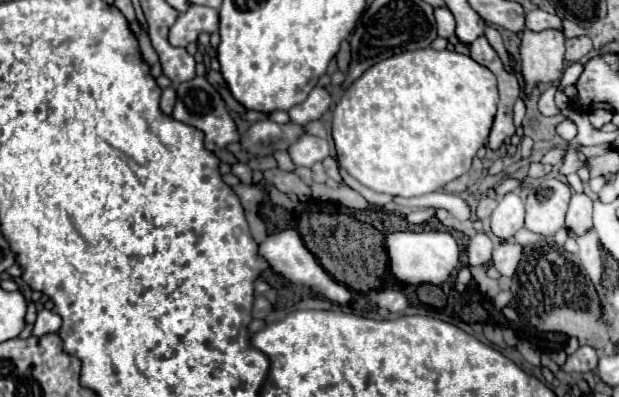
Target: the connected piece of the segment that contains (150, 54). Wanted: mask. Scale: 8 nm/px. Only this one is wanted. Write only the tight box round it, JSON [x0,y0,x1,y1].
[138,28,160,68]

